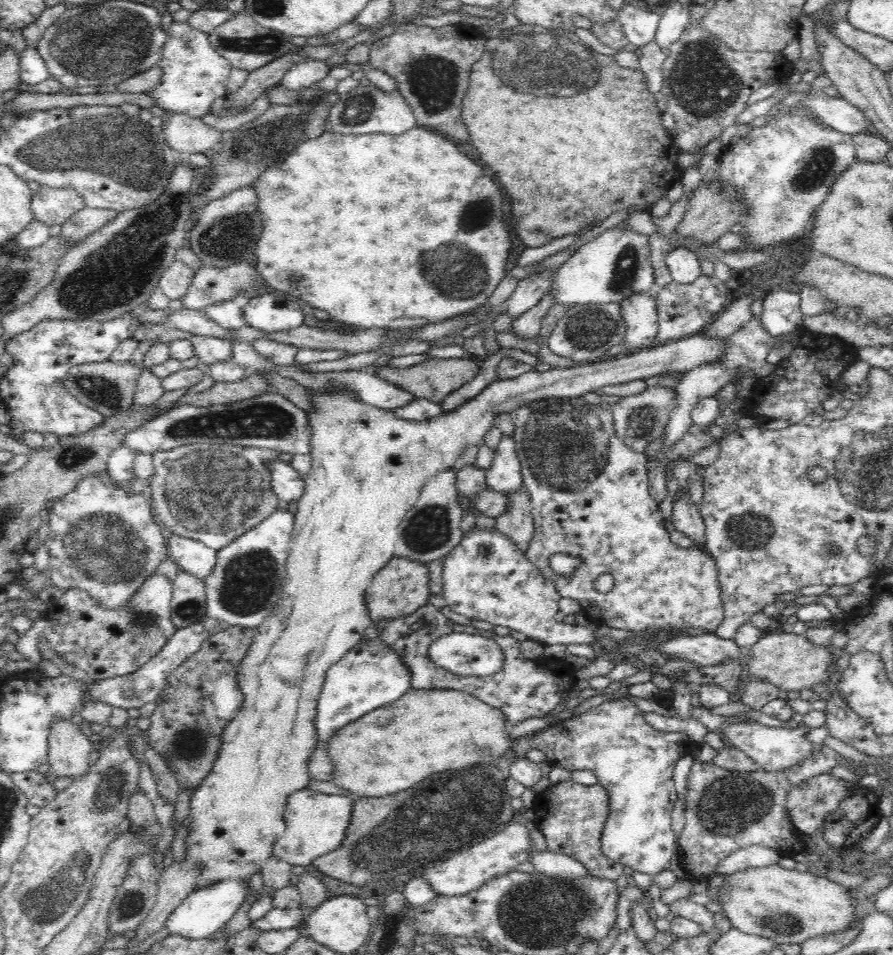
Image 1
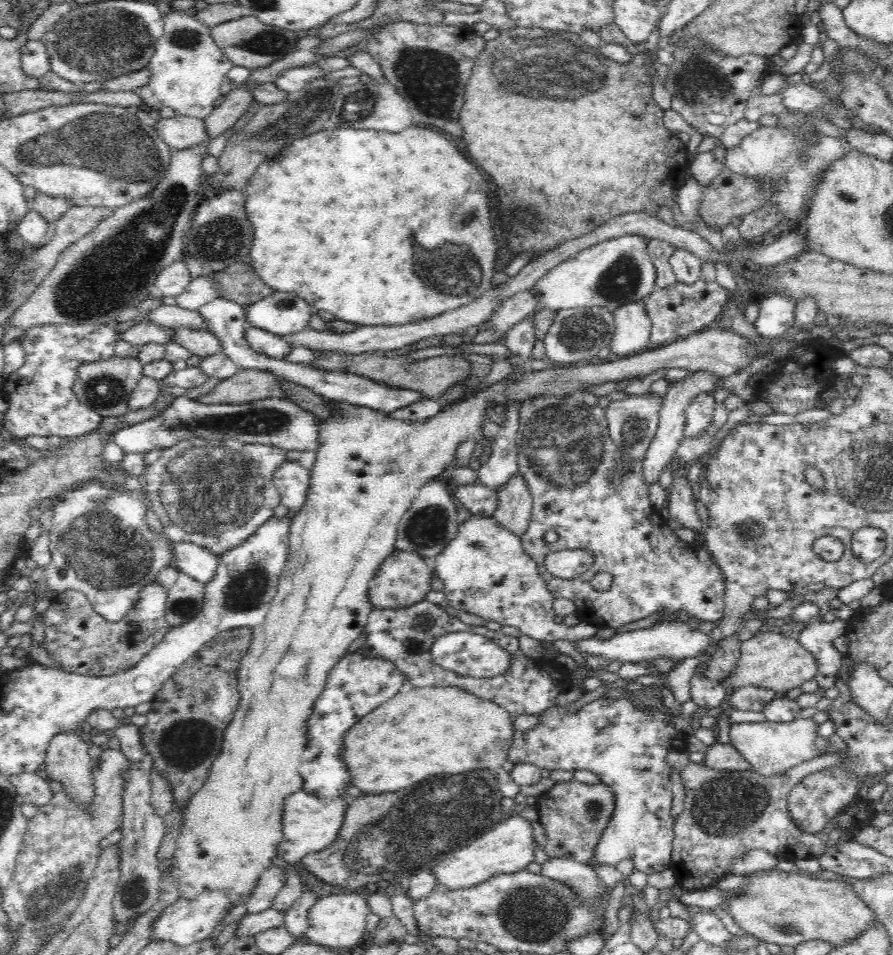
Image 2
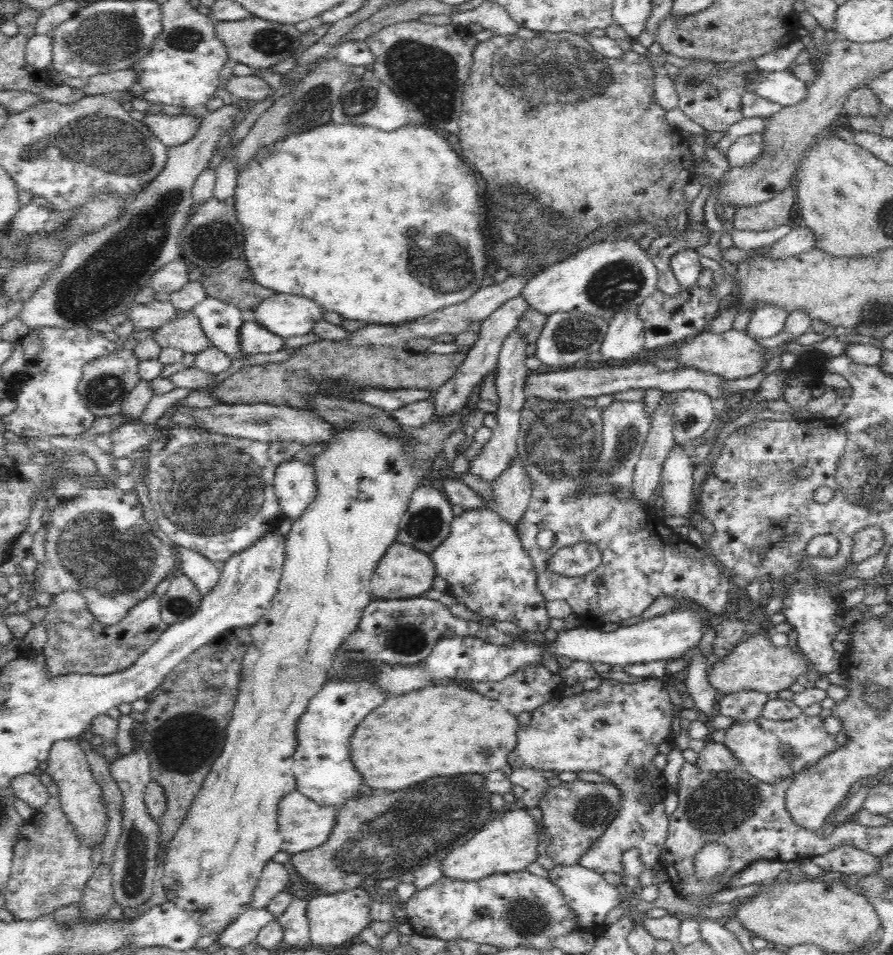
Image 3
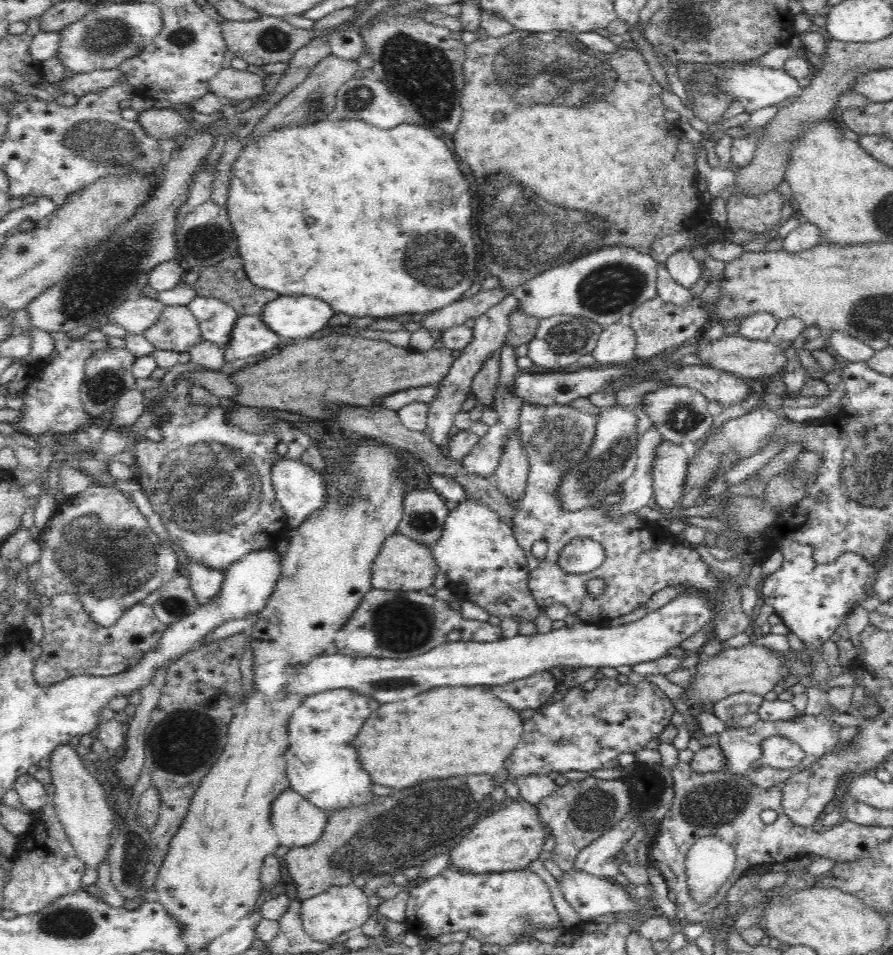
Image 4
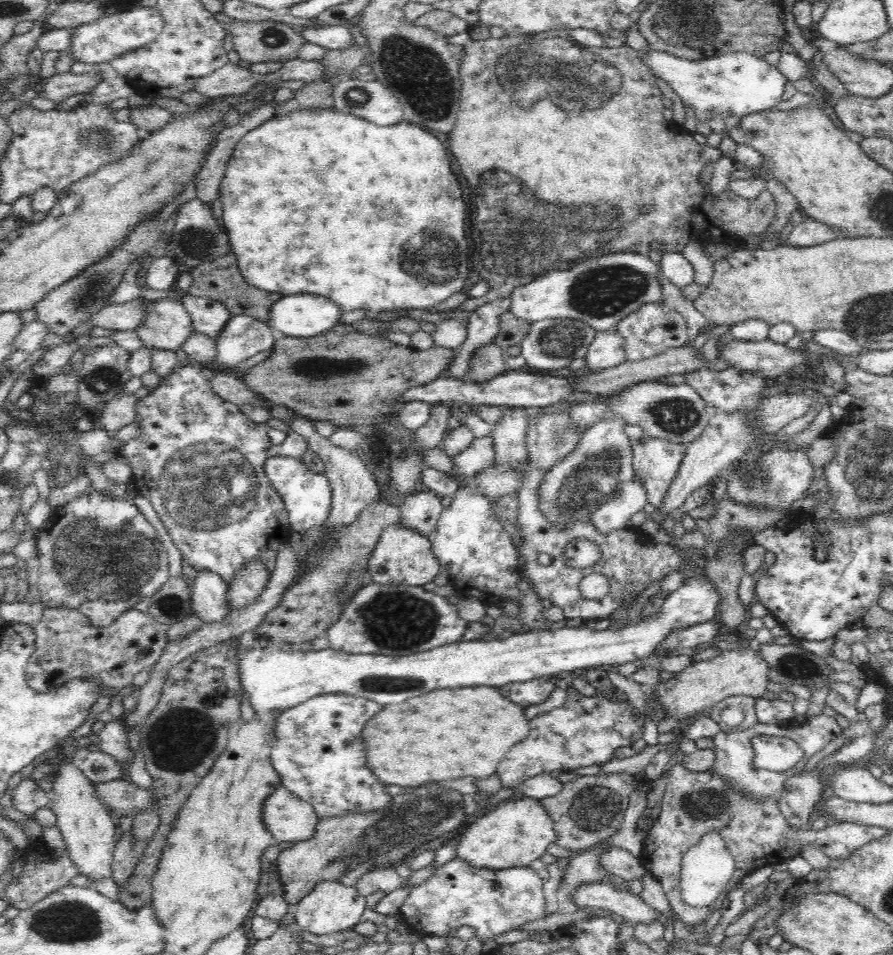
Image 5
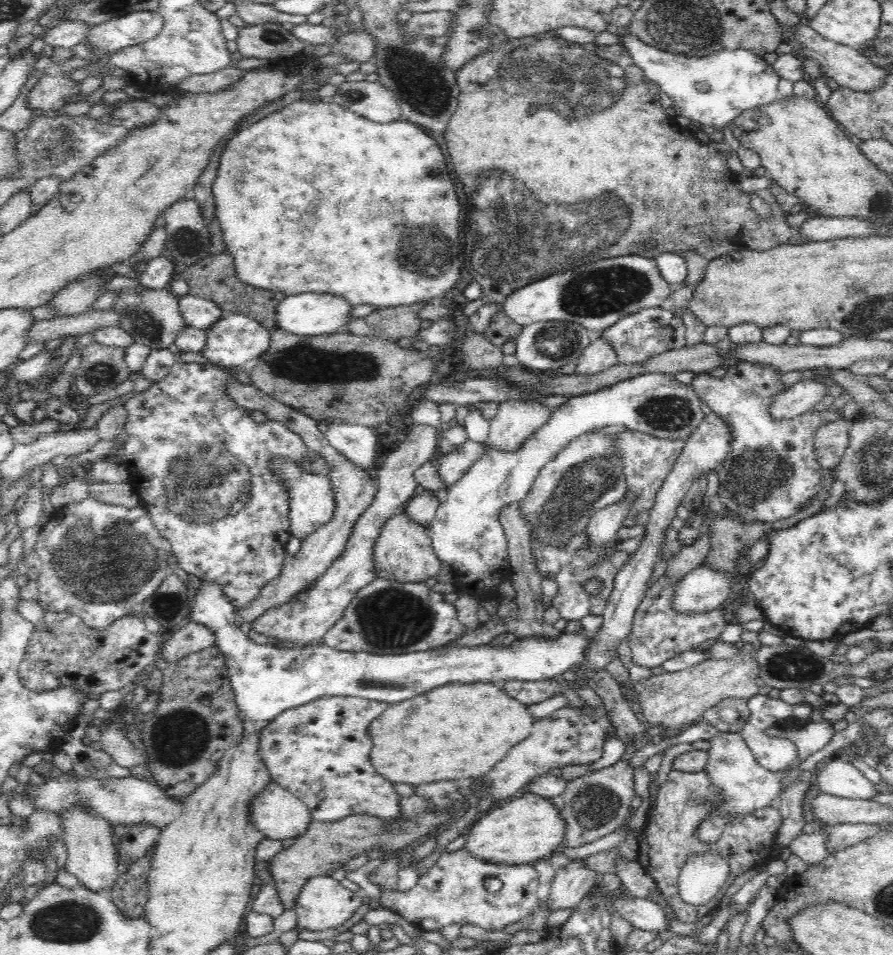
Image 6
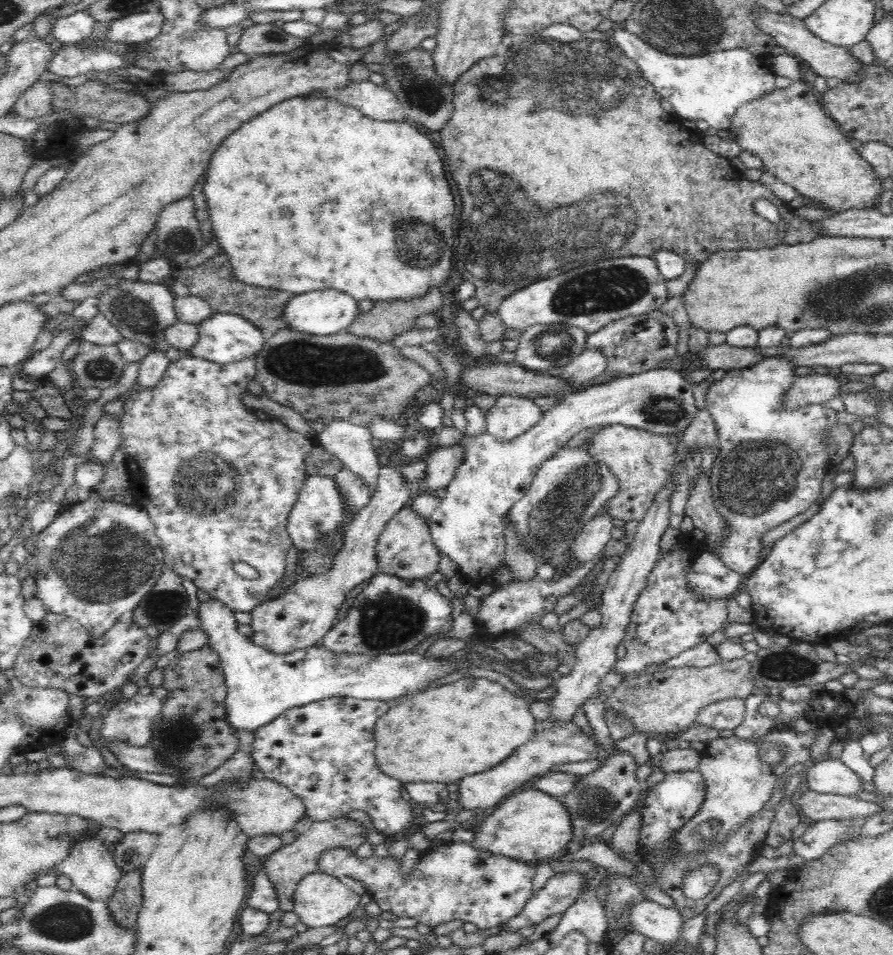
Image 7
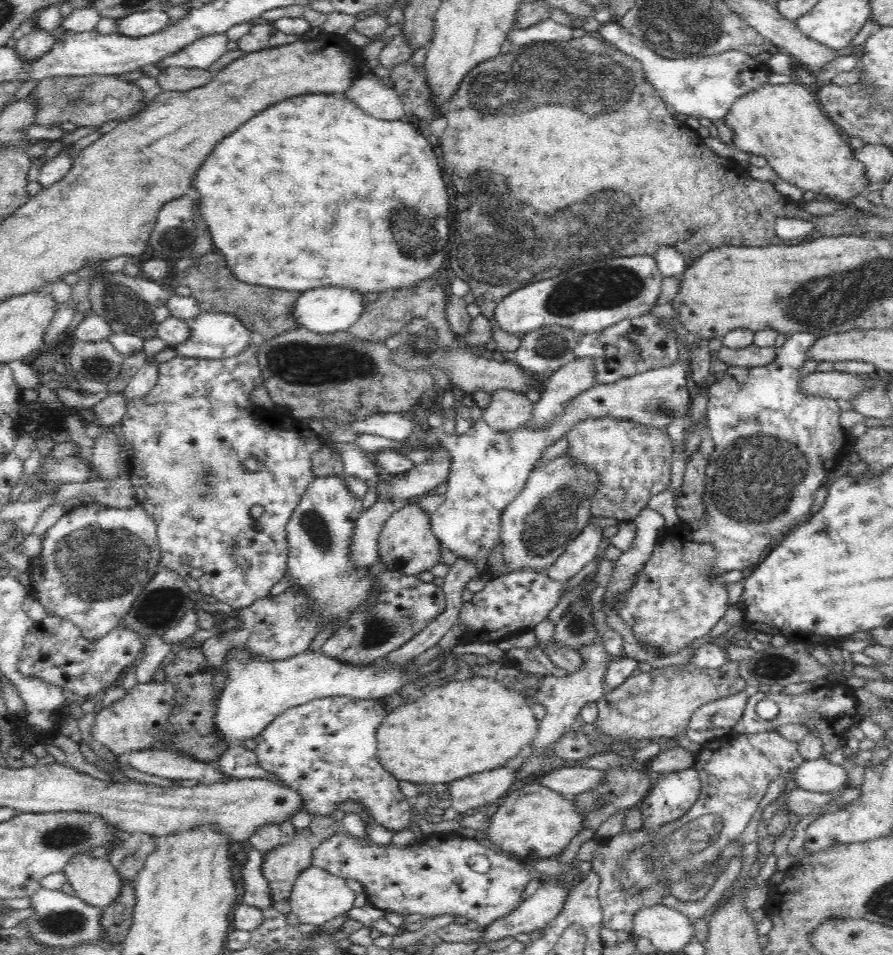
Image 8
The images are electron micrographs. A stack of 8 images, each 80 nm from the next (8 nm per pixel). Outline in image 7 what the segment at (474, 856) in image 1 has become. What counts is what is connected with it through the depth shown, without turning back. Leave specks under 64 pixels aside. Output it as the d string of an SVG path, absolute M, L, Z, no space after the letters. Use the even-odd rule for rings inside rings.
M538 787L520 792L514 791L499 802L499 807L487 816L480 828L475 831L472 845L534 865L545 858L560 852L572 840L572 817L558 797L552 796Z

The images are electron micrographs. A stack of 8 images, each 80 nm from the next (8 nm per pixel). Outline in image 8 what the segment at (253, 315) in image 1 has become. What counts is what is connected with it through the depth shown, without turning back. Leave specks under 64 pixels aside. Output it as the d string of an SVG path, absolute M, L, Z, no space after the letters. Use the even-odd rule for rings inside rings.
M325 286L301 293L294 304L292 316L296 317L297 326L302 326L313 333L336 333L346 331L352 326L364 312L365 306L364 295L358 289Z

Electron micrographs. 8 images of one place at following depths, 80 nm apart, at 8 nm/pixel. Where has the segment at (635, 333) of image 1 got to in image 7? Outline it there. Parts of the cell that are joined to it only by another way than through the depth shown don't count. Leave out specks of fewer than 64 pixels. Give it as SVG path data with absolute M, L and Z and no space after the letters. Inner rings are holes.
M584 350L580 356L576 356L566 366L562 367L560 380L571 382L571 386L582 386L592 382L605 372L607 356L602 350Z

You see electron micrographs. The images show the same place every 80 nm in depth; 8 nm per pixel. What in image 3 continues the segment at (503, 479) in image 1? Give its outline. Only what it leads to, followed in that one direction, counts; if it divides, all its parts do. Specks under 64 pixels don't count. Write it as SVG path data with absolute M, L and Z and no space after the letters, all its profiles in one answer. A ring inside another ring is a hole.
M514 330L504 340L496 368L496 384L499 396L497 424L491 430L490 440L480 448L478 456L469 462L470 473L476 475L488 483L496 482L502 476L502 472L512 464L514 456L517 455L517 437L521 428L521 413L525 406L528 395L525 390L525 378L528 376L528 367L524 365L526 347L528 342L523 340L521 330Z

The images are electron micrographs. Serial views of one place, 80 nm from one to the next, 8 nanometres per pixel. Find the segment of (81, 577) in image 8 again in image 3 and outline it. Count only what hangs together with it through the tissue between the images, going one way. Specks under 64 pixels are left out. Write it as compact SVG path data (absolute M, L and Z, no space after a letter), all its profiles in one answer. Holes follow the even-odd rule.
M91 487L76 497L63 498L55 507L49 520L46 534L46 562L42 577L36 579L37 589L55 595L64 591L80 593L87 601L88 610L102 623L115 625L140 601L148 598L166 576L177 571L176 550L156 536L144 517L144 508L136 490L122 490L116 487Z

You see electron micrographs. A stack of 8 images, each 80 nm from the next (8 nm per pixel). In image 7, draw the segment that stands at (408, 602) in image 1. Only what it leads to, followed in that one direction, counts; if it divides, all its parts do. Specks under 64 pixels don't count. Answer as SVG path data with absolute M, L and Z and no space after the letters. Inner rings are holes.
M410 507L400 510L388 521L376 547L377 565L382 574L394 574L402 579L426 579L438 572L441 553L432 540L429 524Z

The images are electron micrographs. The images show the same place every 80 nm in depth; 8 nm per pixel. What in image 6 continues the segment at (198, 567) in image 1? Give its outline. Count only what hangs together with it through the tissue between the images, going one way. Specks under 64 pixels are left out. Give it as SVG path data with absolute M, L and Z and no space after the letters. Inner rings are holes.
M200 582L199 593L192 594L190 620L203 624L215 636L214 645L225 654L225 665L230 673L233 686L234 703L238 709L238 716L242 721L252 720L263 725L274 720L274 717L285 710L297 708L325 697L357 697L367 700L394 704L402 700L410 700L422 692L432 688L450 684L450 682L500 682L511 681L543 681L566 672L568 668L576 667L585 659L585 650L590 637L585 632L562 632L556 638L519 638L510 647L491 647L488 644L473 647L437 647L427 651L411 652L408 654L370 654L349 653L324 644L314 644L298 648L280 648L274 645L257 644L252 641L240 627L234 623L237 608L225 597L220 586L214 582Z

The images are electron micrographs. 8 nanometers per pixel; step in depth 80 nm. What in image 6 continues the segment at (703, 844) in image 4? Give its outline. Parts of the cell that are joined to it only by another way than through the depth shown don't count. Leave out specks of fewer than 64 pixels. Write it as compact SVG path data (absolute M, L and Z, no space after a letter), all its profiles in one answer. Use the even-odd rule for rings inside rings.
M739 732L719 733L716 738L712 738L709 742L711 748L707 751L709 757L704 765L703 771L711 778L712 784L717 790L723 794L723 803L707 819L704 819L695 830L697 839L705 843L713 843L720 840L724 828L726 828L728 822L730 822L730 818L734 818L734 816L738 816L738 814L748 814L748 812L773 804L778 799L782 778L786 776L787 771L790 771L790 768L788 768L786 771L775 773L760 766L755 754L750 750L747 742ZM696 854L688 863L682 866L679 874L679 894L682 900L692 906L708 904L710 899L719 897L725 887L730 872L729 864L717 857L708 857L706 854Z

